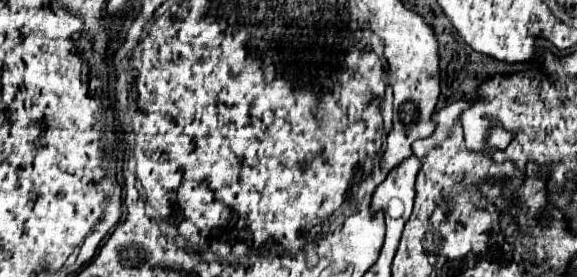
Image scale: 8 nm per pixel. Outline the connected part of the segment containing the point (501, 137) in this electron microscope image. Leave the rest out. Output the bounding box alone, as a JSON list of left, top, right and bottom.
[489,122,513,150]

